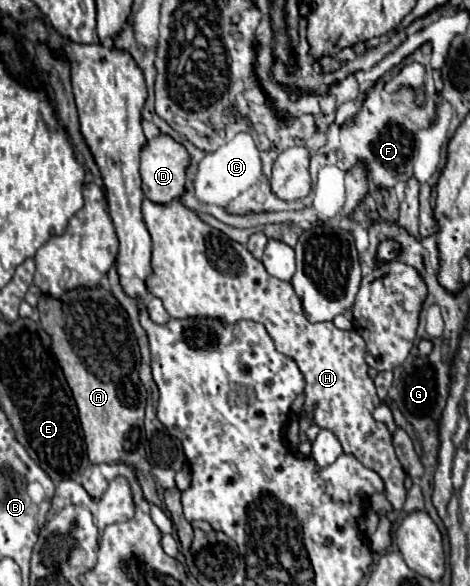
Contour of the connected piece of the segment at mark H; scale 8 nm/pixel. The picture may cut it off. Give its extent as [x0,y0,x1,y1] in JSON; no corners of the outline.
[142,200,406,510]

